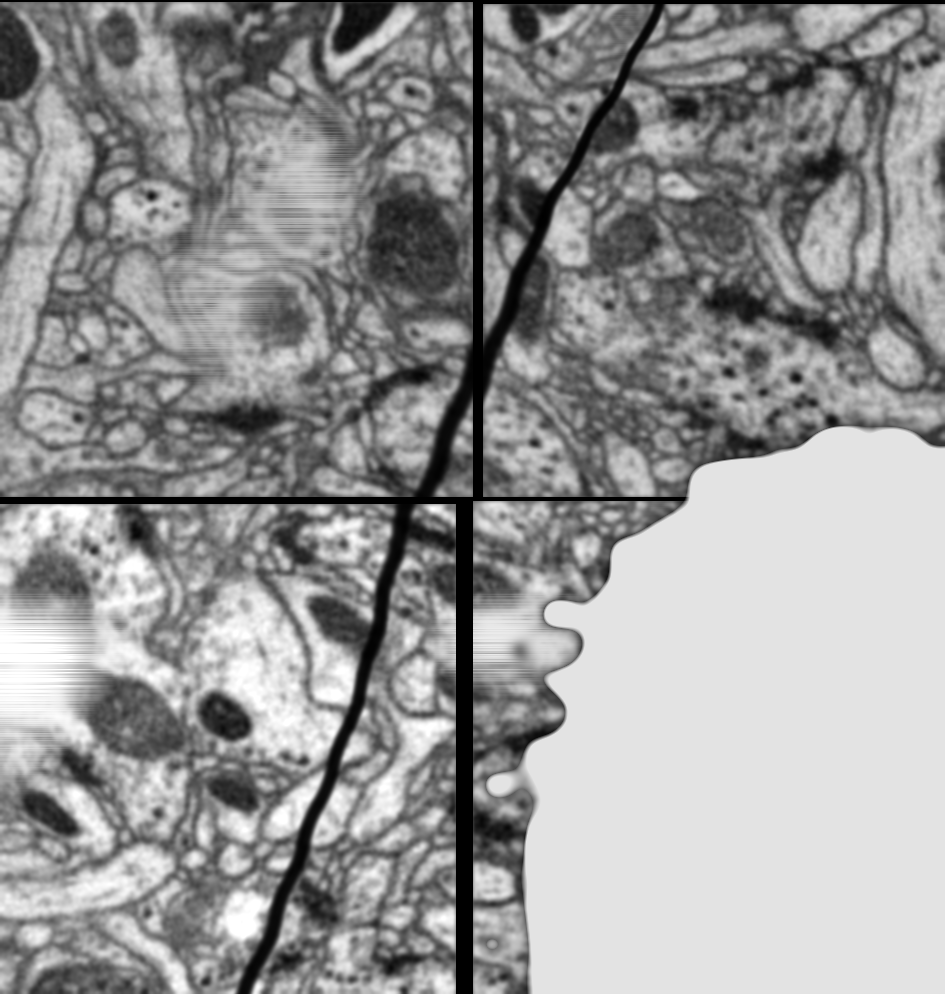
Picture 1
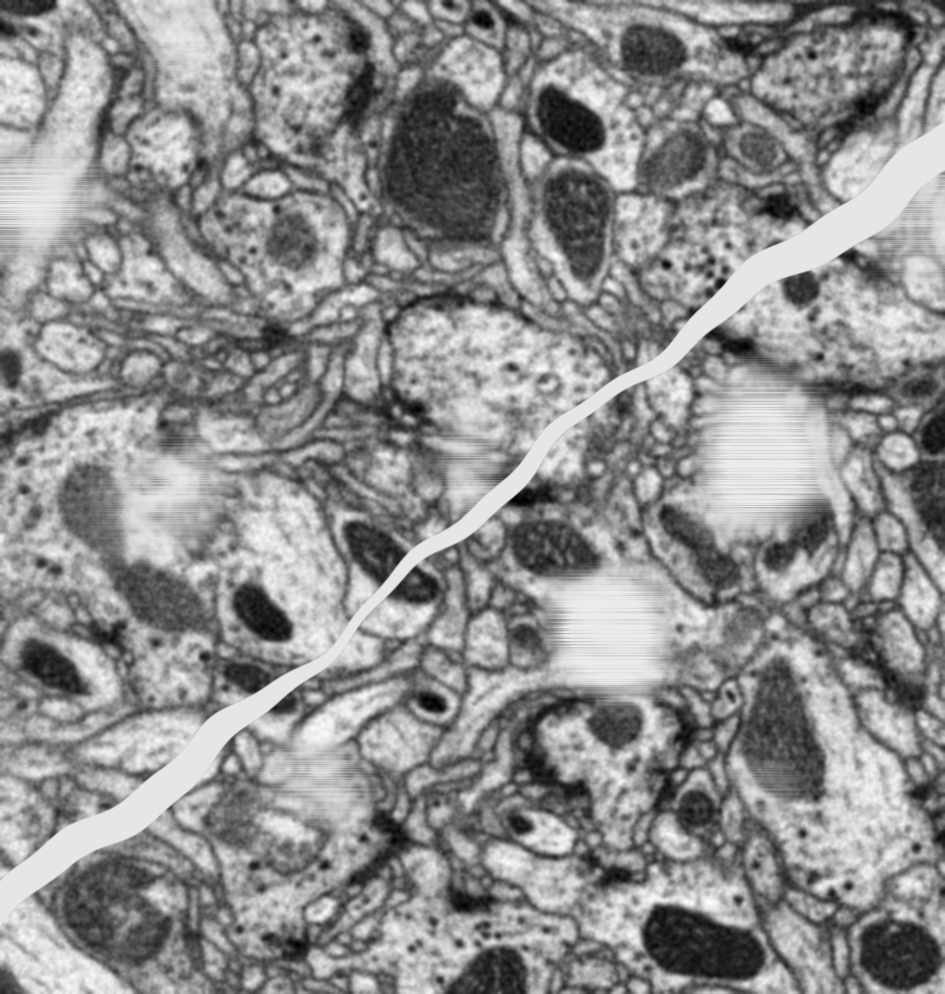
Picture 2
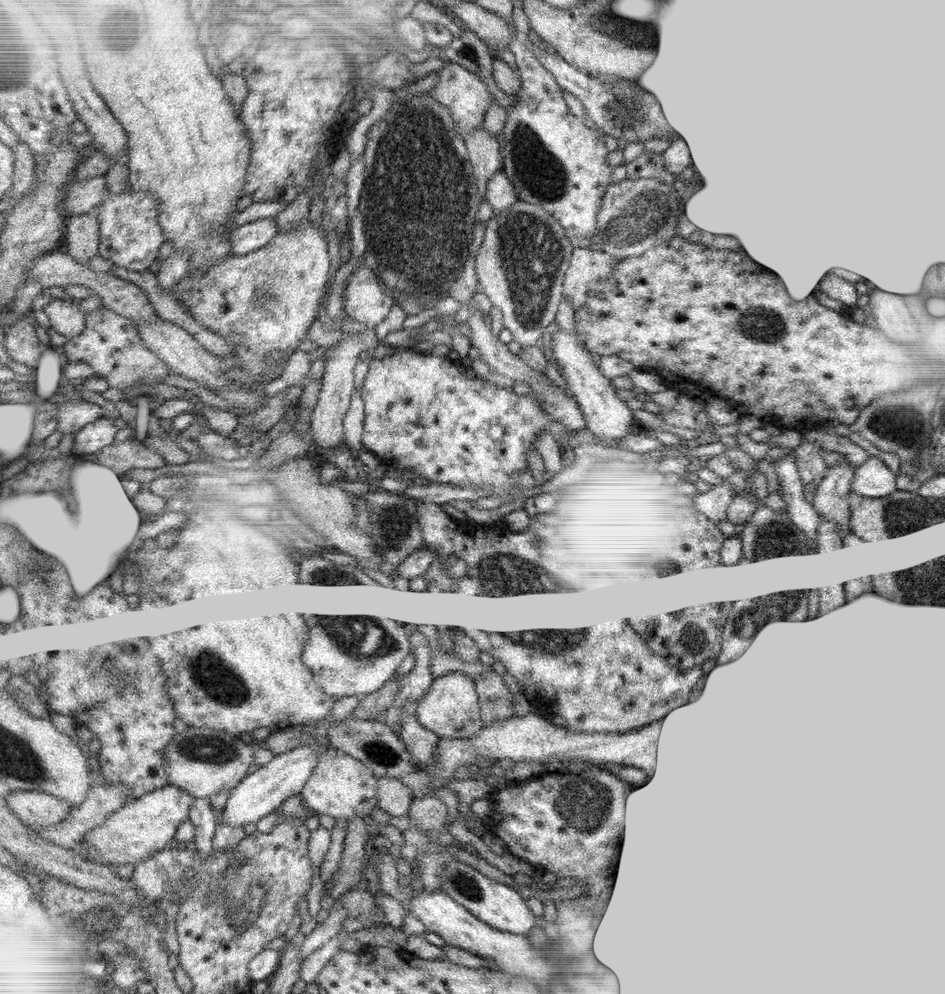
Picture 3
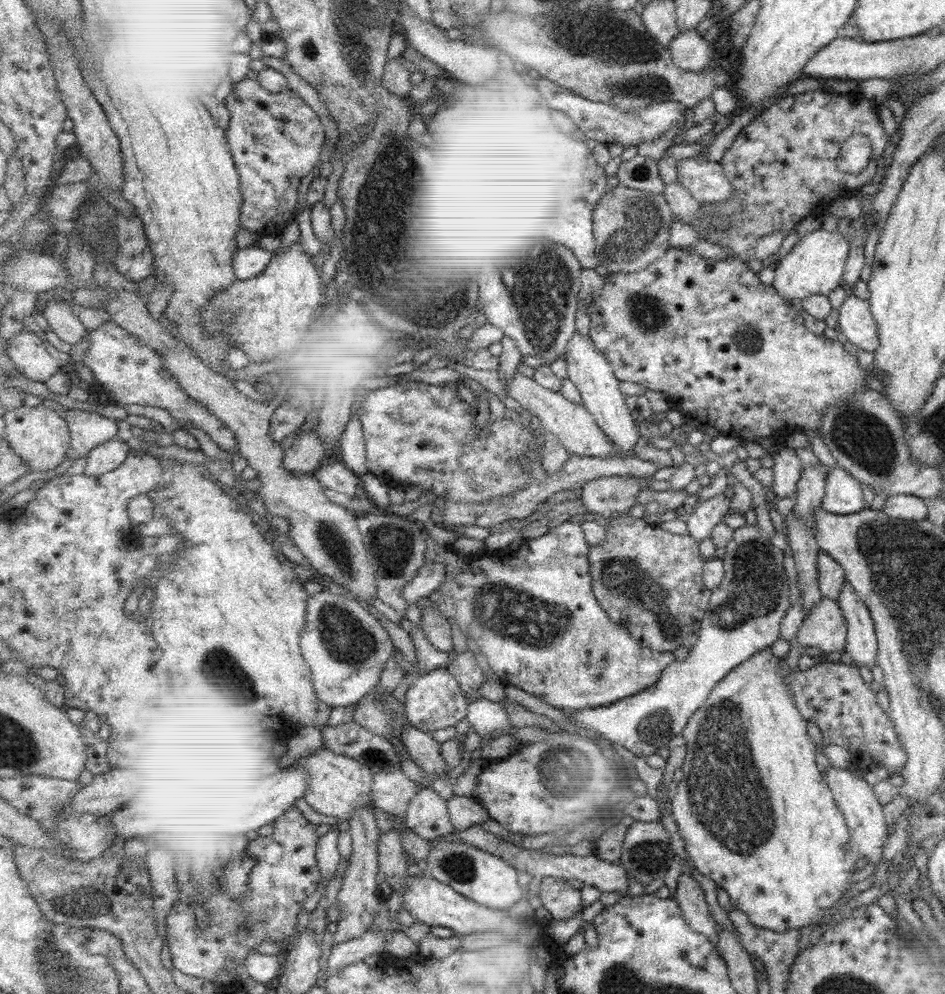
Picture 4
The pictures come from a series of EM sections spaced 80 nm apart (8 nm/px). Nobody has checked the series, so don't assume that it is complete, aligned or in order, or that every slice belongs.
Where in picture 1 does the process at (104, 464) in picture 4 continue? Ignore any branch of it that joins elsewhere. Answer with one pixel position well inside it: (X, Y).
(128, 437)

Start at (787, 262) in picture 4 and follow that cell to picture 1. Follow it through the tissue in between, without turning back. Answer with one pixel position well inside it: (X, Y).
(825, 259)

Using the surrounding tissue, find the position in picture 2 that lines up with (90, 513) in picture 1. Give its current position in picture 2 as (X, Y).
(127, 422)

